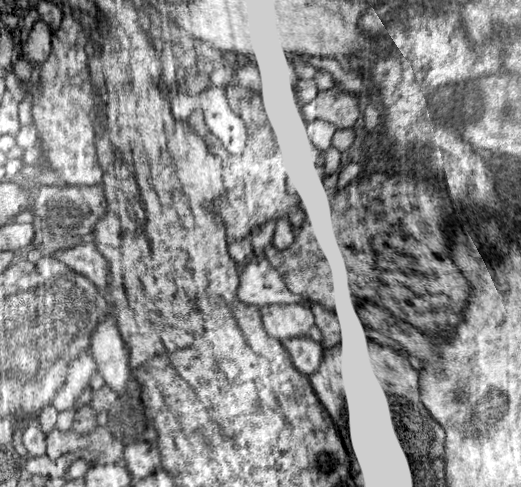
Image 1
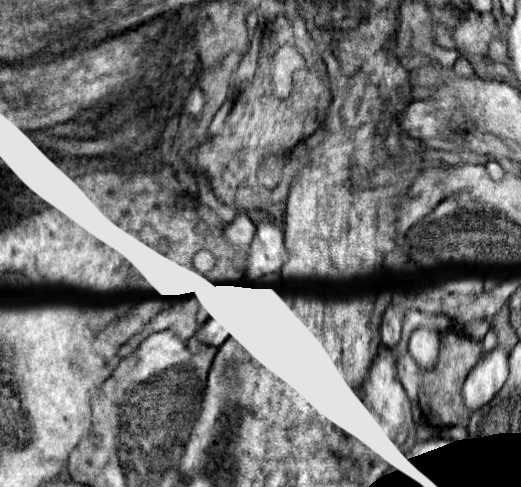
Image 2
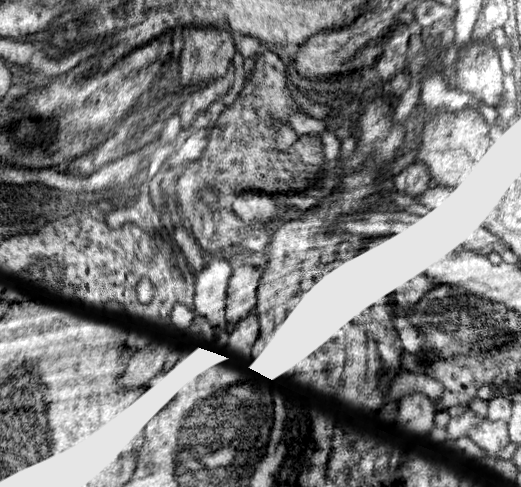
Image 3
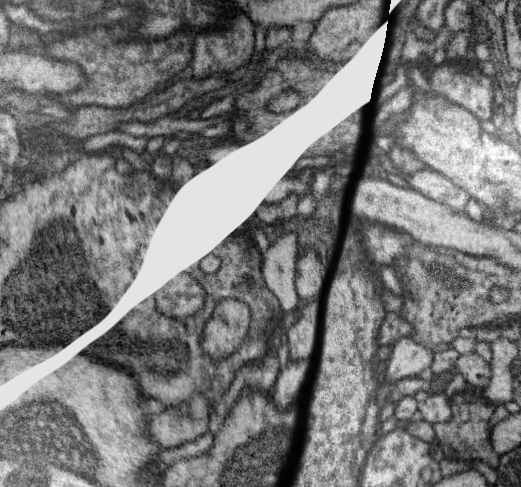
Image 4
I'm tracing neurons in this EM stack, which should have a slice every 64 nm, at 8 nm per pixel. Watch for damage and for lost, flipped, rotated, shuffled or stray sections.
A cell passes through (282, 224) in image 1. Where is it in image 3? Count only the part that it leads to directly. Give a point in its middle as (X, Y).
(210, 295)

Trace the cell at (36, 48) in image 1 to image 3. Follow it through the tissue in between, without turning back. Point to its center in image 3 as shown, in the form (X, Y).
(469, 0)

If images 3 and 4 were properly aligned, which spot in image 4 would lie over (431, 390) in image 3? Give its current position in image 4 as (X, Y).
(421, 333)

